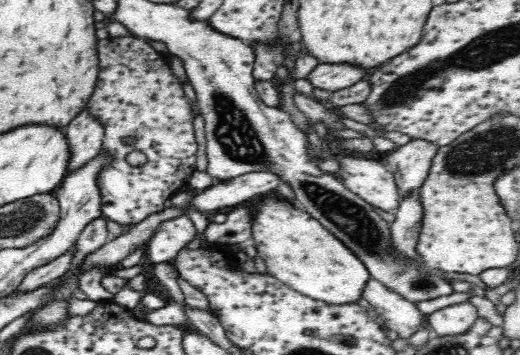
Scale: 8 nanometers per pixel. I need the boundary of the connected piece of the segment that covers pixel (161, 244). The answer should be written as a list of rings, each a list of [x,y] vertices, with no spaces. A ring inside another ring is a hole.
[[[178,216],[174,220],[166,220],[146,246],[148,260],[154,264],[173,262],[178,252],[194,238],[196,226],[190,217]]]

